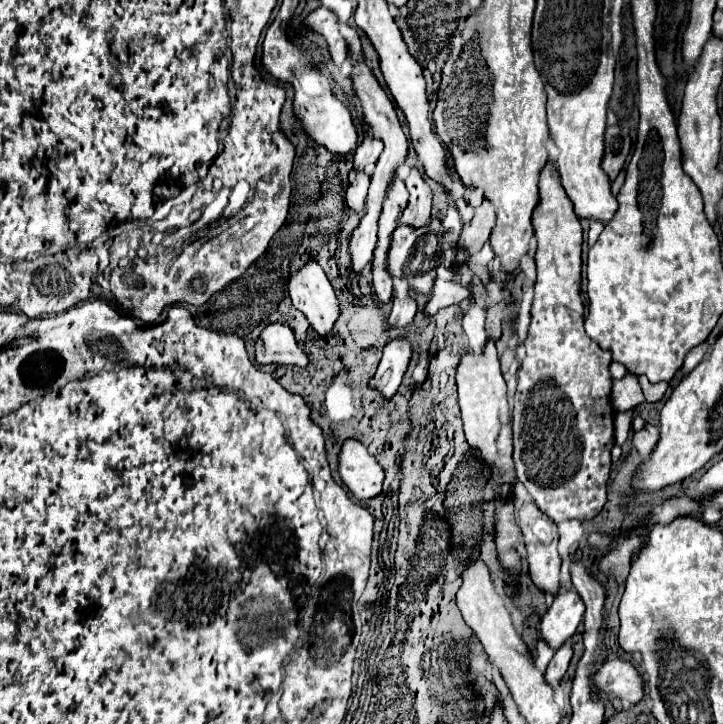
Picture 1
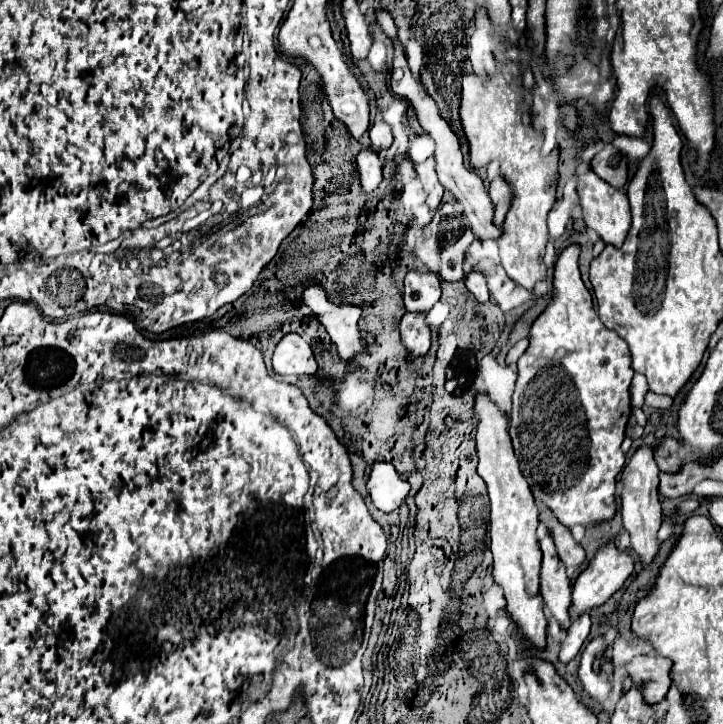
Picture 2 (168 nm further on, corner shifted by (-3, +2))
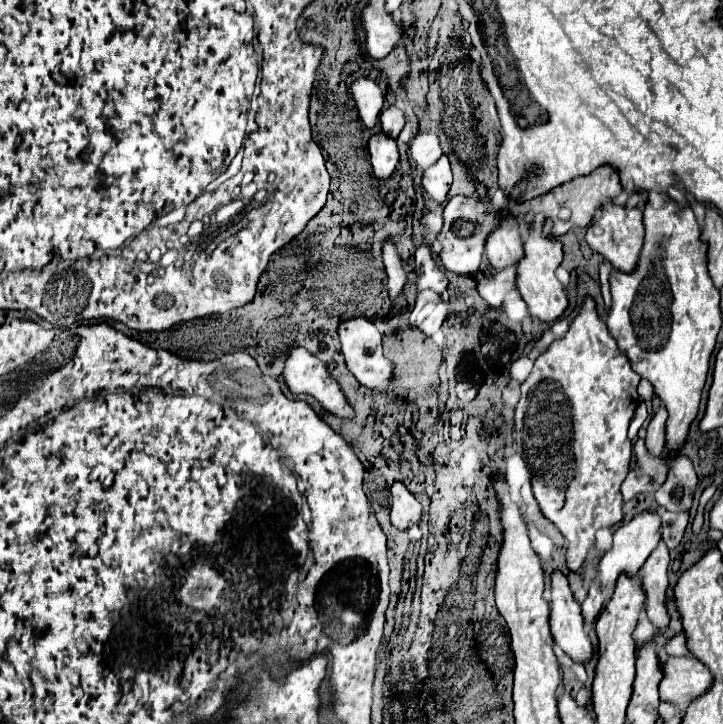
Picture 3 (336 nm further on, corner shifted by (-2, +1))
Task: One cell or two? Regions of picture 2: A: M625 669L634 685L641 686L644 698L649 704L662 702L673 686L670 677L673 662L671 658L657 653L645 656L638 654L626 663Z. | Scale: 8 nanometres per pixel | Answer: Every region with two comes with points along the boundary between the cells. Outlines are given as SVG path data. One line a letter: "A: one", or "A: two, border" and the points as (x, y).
A: one

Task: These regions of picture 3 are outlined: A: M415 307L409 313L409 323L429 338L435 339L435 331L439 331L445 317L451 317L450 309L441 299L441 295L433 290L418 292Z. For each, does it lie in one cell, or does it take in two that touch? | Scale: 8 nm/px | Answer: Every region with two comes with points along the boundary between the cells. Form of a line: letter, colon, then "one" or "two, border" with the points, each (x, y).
A: one

